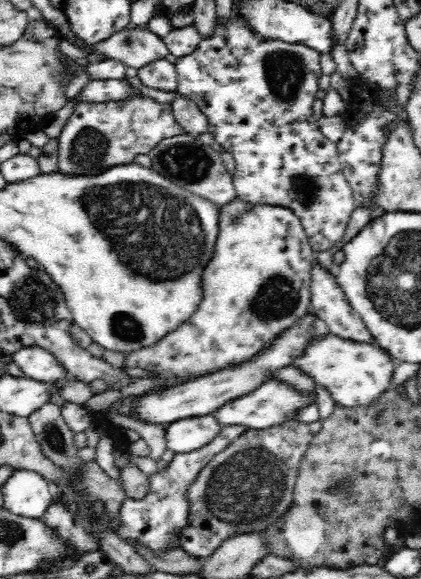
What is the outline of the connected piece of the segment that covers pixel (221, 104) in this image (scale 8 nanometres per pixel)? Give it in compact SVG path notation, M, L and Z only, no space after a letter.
M232 17L228 26L217 26L215 34L209 40L201 40L198 49L194 50L188 56L176 58L175 69L177 72L177 90L176 92L186 97L208 117L208 132L215 138L220 146L223 146L225 152L230 152L235 162L235 172L233 175L233 184L237 199L249 203L250 205L278 205L292 209L301 220L303 229L308 238L308 243L316 253L332 250L346 234L347 224L352 211L357 207L356 198L352 192L352 187L347 182L343 174L342 165L339 163L339 154L337 145L331 143L320 131L317 125L316 116L312 111L312 102L316 99L319 92L318 77L322 74L320 70L321 53L308 49L302 45L290 45L280 41L260 41L256 35L248 31L247 26L236 17Z

